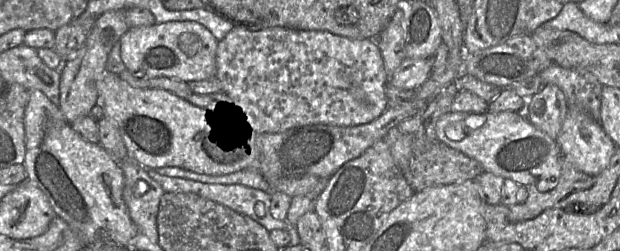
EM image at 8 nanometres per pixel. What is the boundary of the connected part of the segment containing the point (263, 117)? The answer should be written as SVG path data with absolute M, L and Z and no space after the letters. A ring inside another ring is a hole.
M235 25L229 33L218 42L216 59L216 77L221 82L222 92L225 92L237 107L240 108L242 123L258 134L279 133L292 128L315 124L344 127L362 125L377 119L388 108L388 98L386 95L388 74L384 66L380 48L374 39L356 40L335 35L328 31L297 30L281 26L250 30Z

